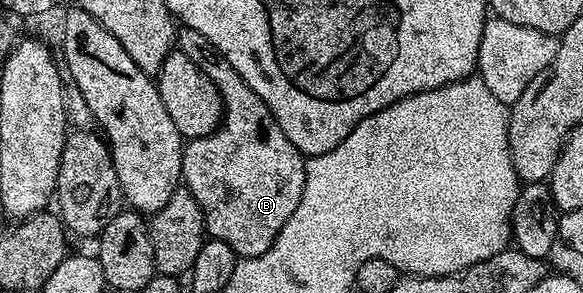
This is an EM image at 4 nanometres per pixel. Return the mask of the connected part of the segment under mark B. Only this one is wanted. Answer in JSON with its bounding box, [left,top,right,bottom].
[176,26,306,258]

